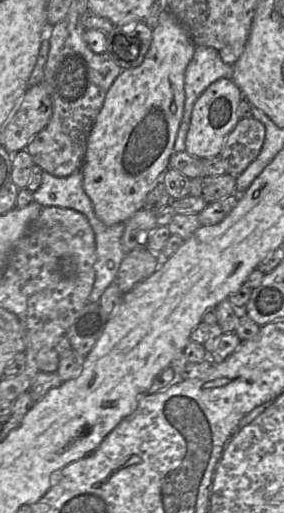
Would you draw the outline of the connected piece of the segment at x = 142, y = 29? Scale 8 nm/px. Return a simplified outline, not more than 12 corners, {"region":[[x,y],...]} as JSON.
{"region":[[145,22],[114,27],[107,53],[122,69],[139,66],[152,40]]}

